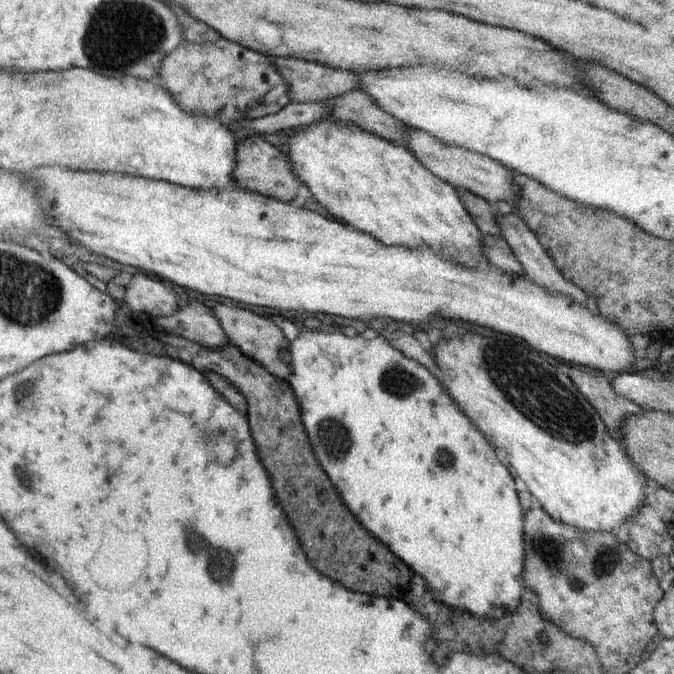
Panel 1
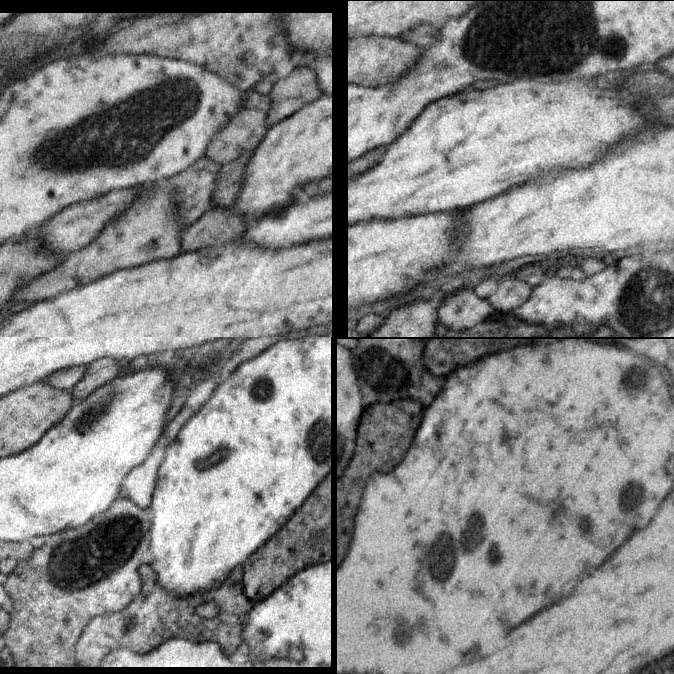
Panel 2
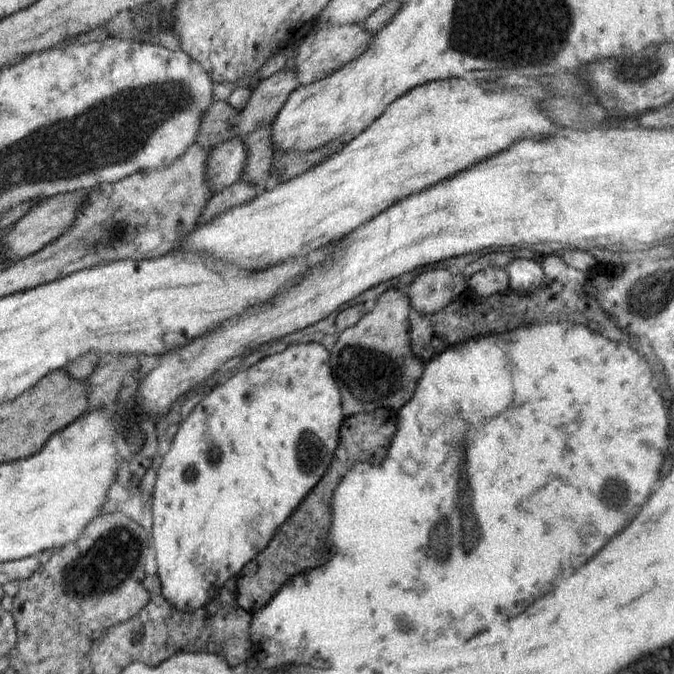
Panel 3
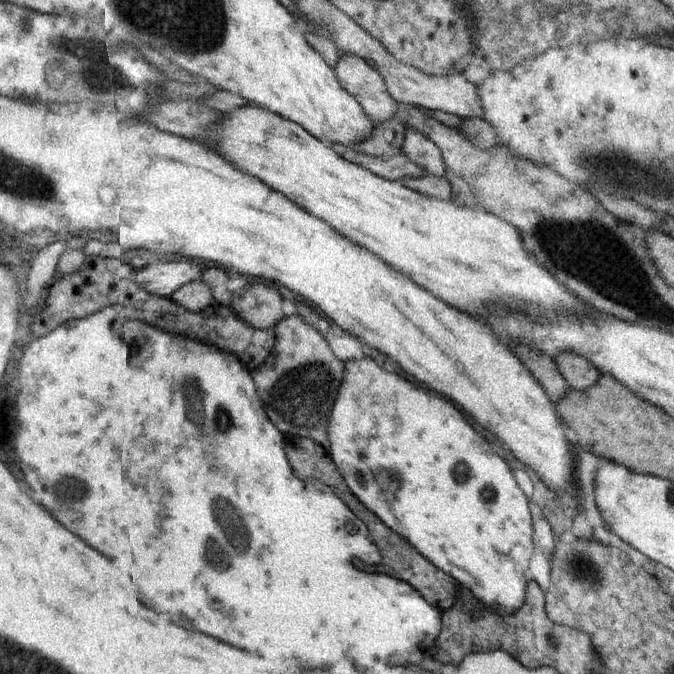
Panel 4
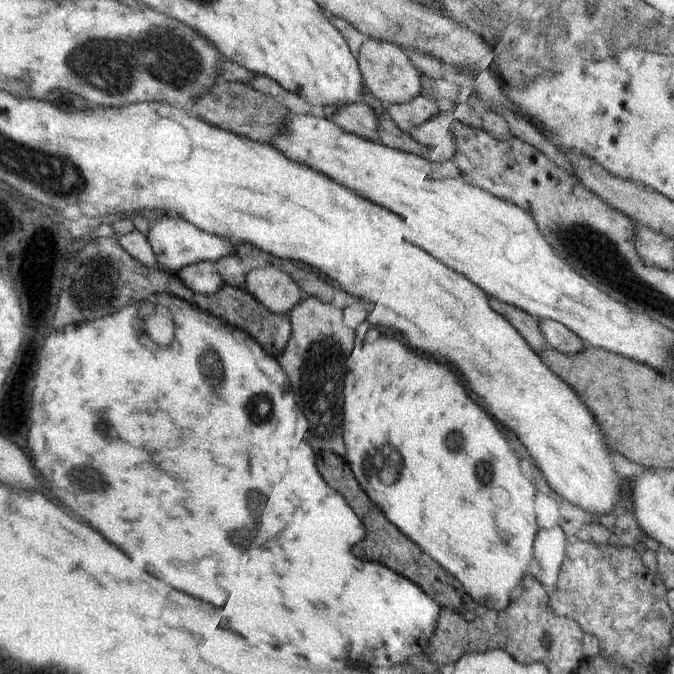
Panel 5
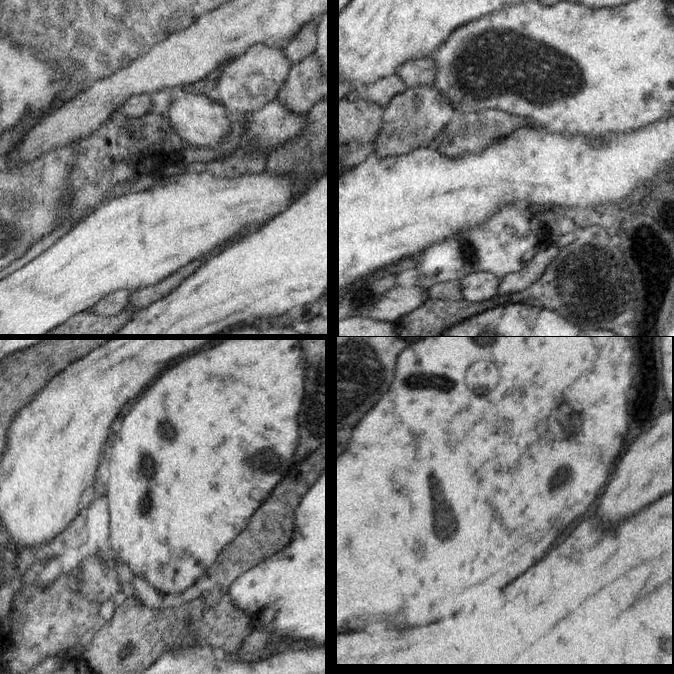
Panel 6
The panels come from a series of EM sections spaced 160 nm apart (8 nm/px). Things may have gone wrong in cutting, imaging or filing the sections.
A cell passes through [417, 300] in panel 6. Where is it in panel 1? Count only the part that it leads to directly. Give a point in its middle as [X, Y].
[195, 323]

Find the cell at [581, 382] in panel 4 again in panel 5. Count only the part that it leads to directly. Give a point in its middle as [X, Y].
[557, 336]

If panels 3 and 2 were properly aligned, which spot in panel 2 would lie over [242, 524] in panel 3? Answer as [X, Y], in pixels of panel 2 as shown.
[240, 514]

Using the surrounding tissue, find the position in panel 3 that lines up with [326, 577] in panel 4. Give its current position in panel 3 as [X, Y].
[355, 569]

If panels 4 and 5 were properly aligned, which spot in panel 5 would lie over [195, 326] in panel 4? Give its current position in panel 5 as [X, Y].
[202, 312]

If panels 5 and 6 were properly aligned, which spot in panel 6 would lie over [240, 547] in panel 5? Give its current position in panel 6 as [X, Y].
[457, 541]

